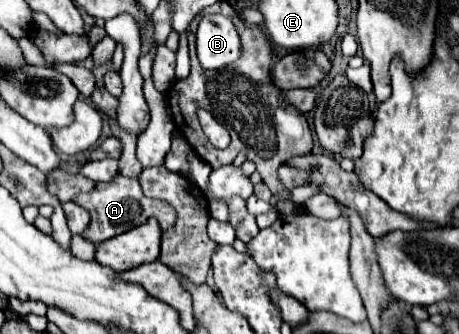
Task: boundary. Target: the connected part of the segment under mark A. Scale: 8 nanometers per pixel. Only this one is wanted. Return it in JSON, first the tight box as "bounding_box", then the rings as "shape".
{"bounding_box":[73,176,177,244],"shape":[[[115,176],[113,182],[105,184],[105,182],[99,182],[97,184],[97,190],[93,190],[91,194],[79,194],[73,202],[77,202],[79,206],[83,206],[85,210],[89,210],[91,214],[91,224],[89,224],[89,230],[83,232],[83,238],[95,242],[95,244],[101,244],[113,236],[119,236],[135,226],[141,226],[143,222],[147,222],[147,218],[155,216],[161,224],[163,230],[171,228],[177,220],[177,212],[175,208],[171,208],[167,202],[163,200],[155,200],[155,198],[147,198],[141,190],[141,184],[137,180],[131,180],[131,178],[125,178],[125,176]]]}

